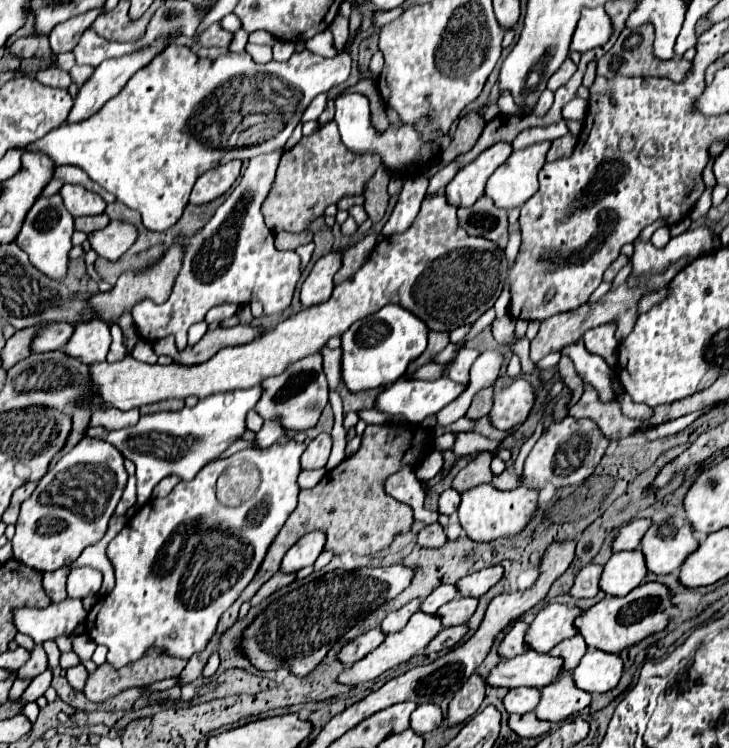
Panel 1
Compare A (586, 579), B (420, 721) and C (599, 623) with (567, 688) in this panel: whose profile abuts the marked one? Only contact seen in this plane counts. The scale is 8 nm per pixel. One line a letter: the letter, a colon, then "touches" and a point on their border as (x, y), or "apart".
A: apart
B: apart
C: apart

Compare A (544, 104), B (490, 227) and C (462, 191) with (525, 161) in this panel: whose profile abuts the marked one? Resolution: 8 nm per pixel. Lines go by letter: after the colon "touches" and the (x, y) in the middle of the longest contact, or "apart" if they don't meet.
A: apart
B: touches (495, 205)
C: touches (494, 171)

